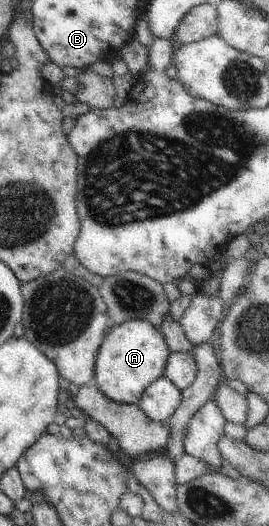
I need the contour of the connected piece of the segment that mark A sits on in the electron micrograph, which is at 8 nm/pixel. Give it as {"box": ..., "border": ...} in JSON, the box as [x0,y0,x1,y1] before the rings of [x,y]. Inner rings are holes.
{"box":[93,319,170,404],"border":[[[136,319],[117,324],[101,344],[95,362],[93,384],[109,399],[122,404],[137,404],[153,381],[164,375],[170,349],[159,328],[147,320]]]}

